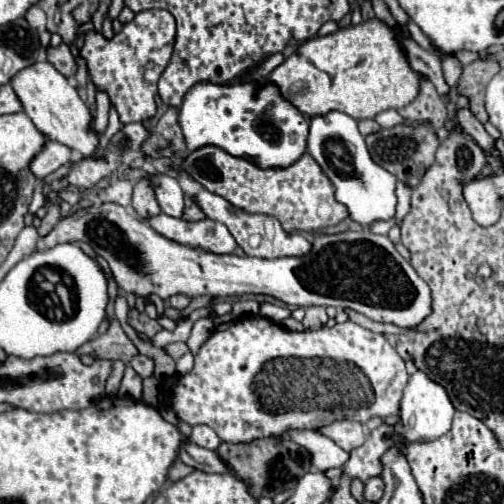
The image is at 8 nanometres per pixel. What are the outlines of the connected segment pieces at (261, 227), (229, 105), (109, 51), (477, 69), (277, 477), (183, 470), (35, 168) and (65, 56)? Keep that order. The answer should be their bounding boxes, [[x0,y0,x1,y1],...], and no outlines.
[[194,189,312,259],[180,83,308,169],[80,9,176,123],[458,59,500,123],[218,439,310,499],[168,461,194,481],[28,141,70,181],[48,45,76,73]]

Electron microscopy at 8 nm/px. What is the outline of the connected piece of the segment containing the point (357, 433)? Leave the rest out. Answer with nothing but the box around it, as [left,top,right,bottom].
[320,421,366,451]

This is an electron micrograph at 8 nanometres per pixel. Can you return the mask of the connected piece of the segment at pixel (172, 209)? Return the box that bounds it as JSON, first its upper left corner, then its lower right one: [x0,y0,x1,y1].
[150,175,184,217]

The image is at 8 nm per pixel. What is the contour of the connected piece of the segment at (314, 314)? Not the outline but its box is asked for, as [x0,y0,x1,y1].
[302,307,328,329]

